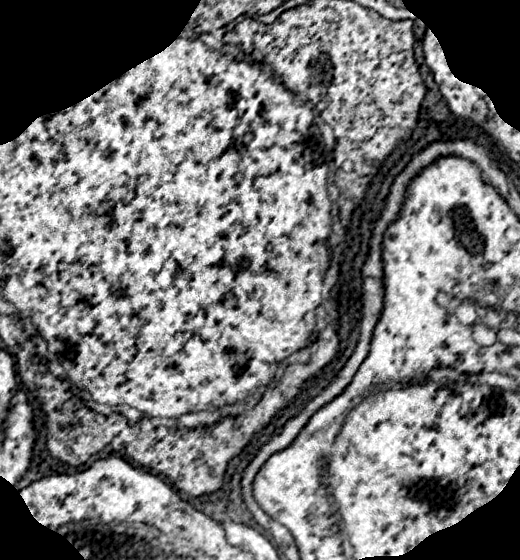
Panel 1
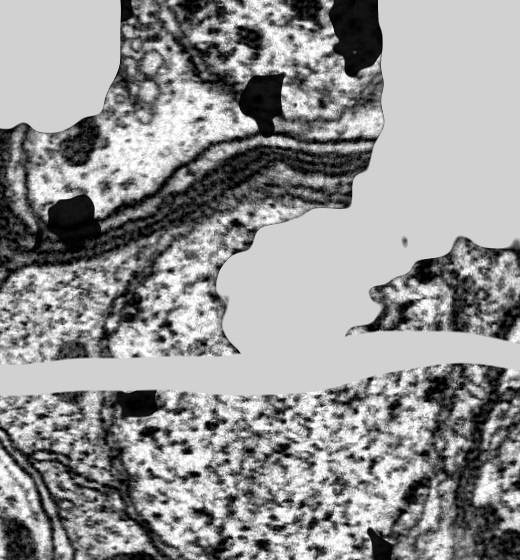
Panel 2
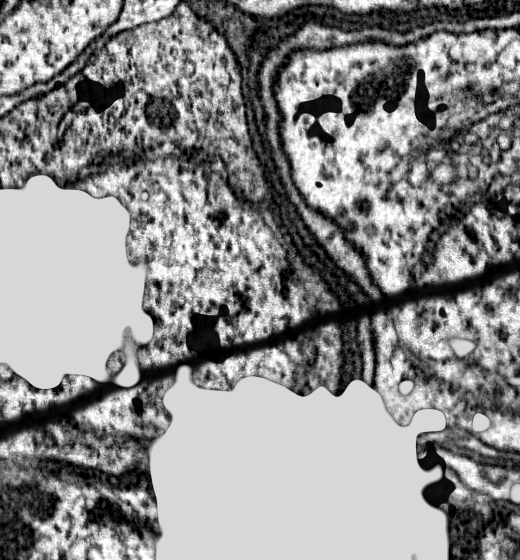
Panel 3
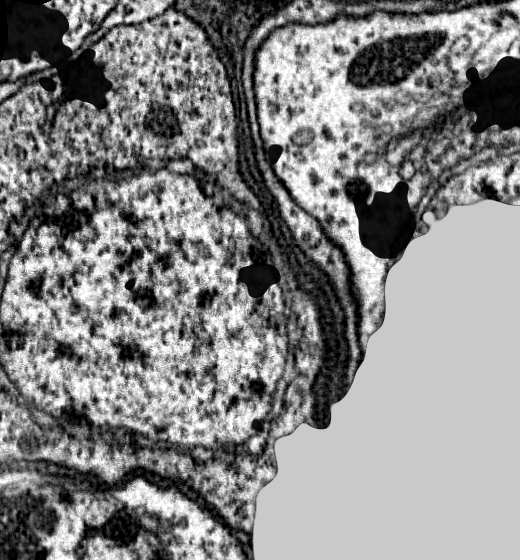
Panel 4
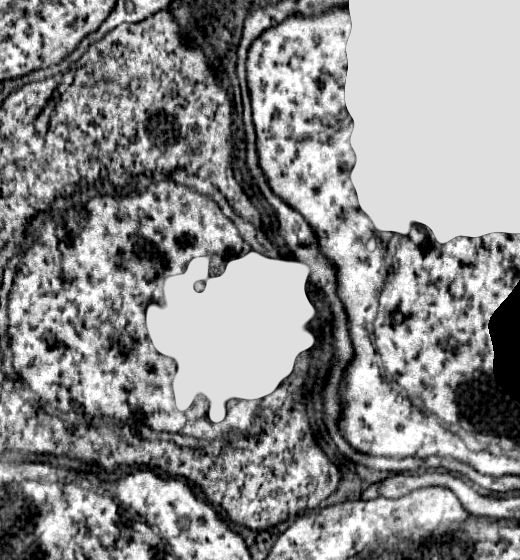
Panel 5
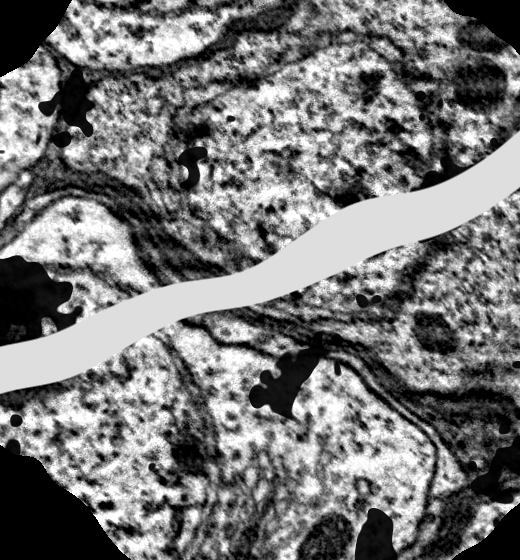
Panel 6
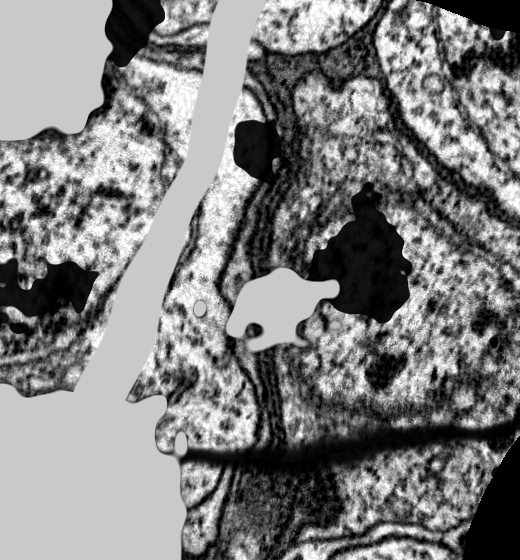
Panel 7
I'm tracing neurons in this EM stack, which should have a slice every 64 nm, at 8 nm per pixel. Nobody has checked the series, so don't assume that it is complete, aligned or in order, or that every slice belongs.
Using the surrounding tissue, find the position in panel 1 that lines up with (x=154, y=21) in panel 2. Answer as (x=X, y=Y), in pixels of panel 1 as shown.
(x=508, y=362)

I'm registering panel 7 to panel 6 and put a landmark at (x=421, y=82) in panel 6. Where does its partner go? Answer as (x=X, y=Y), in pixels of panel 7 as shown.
(x=512, y=365)

